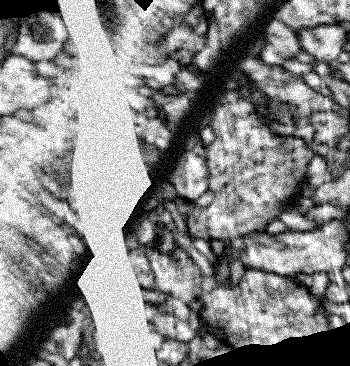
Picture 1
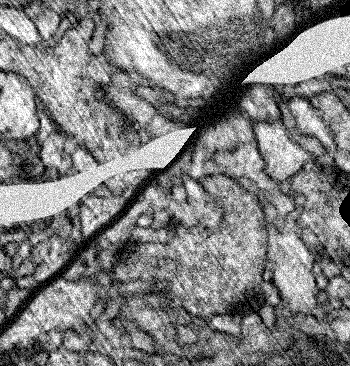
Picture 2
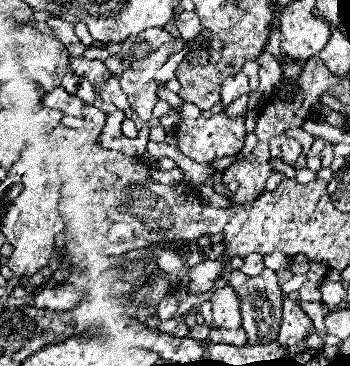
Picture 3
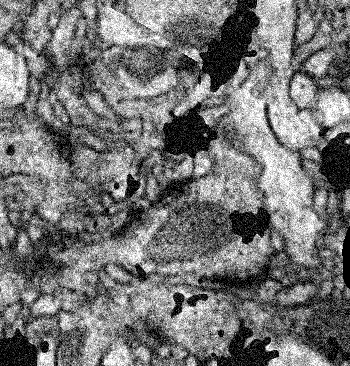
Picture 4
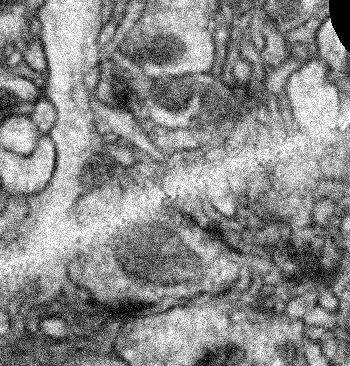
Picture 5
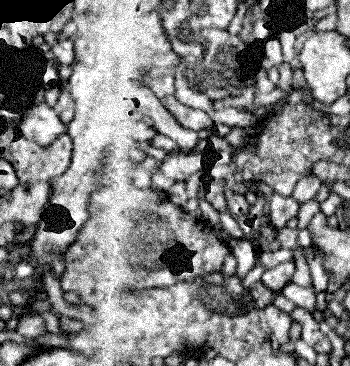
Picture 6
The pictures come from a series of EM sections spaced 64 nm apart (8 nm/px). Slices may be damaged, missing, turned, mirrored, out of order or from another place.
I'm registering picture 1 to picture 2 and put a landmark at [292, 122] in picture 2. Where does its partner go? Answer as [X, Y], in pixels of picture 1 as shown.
[159, 299]

